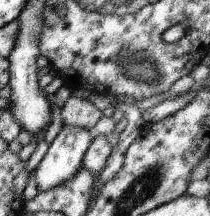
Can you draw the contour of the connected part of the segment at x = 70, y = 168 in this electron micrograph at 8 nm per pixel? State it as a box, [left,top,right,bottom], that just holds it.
[34,124,93,192]

